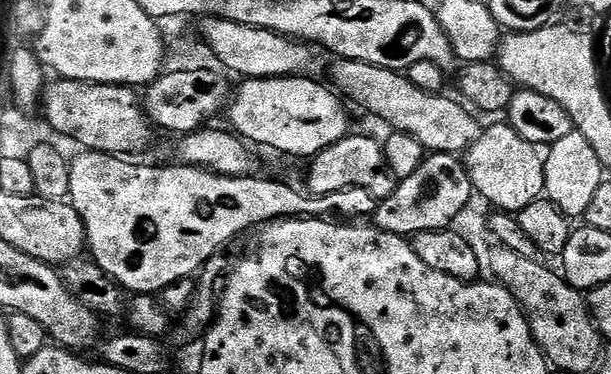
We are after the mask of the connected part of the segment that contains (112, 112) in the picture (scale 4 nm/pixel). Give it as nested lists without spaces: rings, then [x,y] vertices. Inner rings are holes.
[[[56,78],[42,96],[42,118],[59,134],[81,141],[88,151],[135,157],[151,143],[153,124],[134,90],[118,83],[90,83]]]

